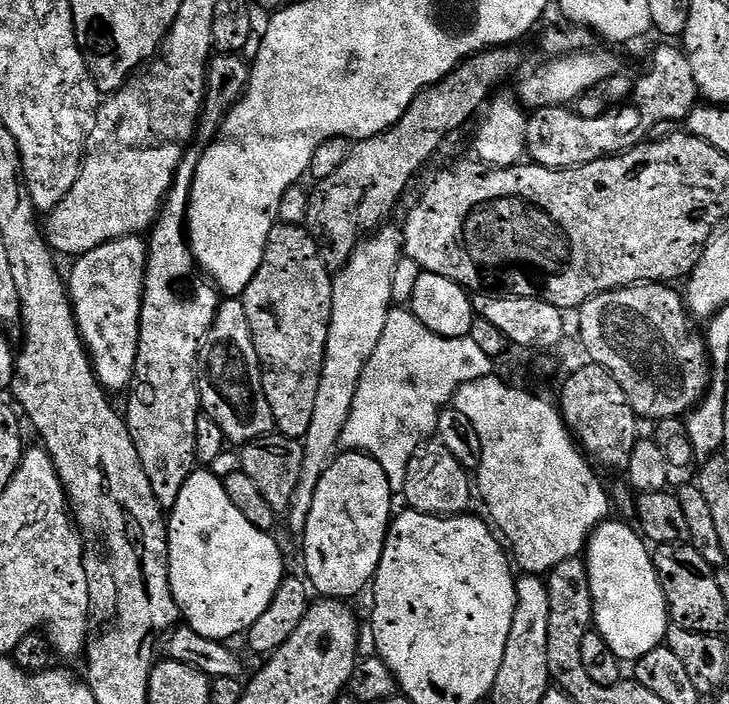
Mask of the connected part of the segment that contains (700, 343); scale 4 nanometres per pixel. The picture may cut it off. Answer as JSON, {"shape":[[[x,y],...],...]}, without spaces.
{"shape":[[[634,284],[631,288],[619,288],[613,292],[600,292],[594,298],[590,298],[584,304],[581,304],[578,309],[580,340],[584,343],[585,350],[588,351],[587,359],[593,364],[602,366],[612,375],[614,382],[618,382],[618,386],[622,386],[622,390],[626,394],[630,406],[636,411],[637,417],[643,418],[645,421],[648,419],[652,420],[651,422],[659,422],[687,417],[688,413],[704,399],[704,396],[708,393],[708,384],[712,381],[712,361],[708,358],[708,346],[705,337],[701,333],[700,336],[696,333],[695,326],[697,327],[697,325],[688,311],[685,297],[681,293],[679,296],[672,288],[675,287],[668,284]]]}

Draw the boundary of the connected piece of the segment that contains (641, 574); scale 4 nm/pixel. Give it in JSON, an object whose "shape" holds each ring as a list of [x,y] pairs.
{"shape":[[[609,518],[599,524],[586,545],[586,563],[594,602],[594,628],[602,634],[602,638],[606,638],[606,646],[614,650],[621,662],[635,662],[665,643],[670,627],[668,602],[652,561],[652,552],[643,535],[631,523],[615,519]]]}

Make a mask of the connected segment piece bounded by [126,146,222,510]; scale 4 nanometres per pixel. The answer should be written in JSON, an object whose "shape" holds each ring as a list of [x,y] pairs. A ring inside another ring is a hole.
{"shape":[[[196,146],[189,147],[185,151],[174,182],[164,199],[164,205],[160,207],[160,213],[156,215],[156,223],[152,225],[146,240],[148,271],[144,273],[144,295],[140,305],[136,373],[133,374],[132,383],[126,392],[126,397],[128,396],[126,419],[130,438],[134,438],[134,446],[138,446],[138,458],[142,458],[142,466],[146,466],[150,486],[154,486],[154,494],[166,510],[171,510],[174,502],[178,502],[178,494],[182,494],[182,486],[186,486],[186,478],[190,478],[190,474],[198,468],[194,434],[198,427],[198,418],[202,414],[198,379],[202,345],[209,330],[212,329],[212,323],[216,320],[222,303],[222,296],[216,285],[198,271],[192,246],[188,242],[188,203],[201,155],[201,149],[199,147],[196,149]]]}

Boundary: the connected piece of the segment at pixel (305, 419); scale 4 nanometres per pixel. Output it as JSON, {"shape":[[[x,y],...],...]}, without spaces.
{"shape":[[[280,222],[270,230],[262,266],[258,266],[258,274],[254,274],[242,297],[252,341],[258,350],[260,368],[264,372],[266,402],[270,402],[275,431],[292,440],[303,441],[306,430],[310,430],[310,418],[314,418],[314,398],[318,398],[318,382],[324,365],[324,351],[332,317],[333,279],[333,273],[307,227]]]}

